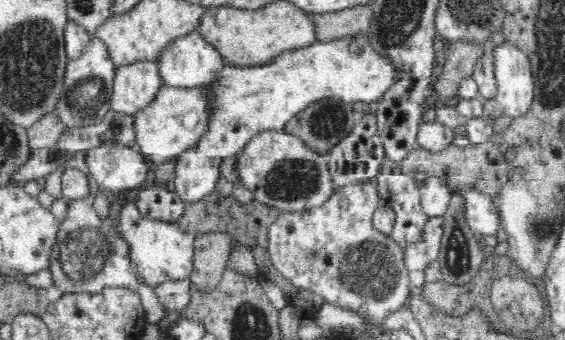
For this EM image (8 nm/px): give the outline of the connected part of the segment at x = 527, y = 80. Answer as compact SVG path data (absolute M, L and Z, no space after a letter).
M508 41L493 52L496 67L496 102L513 120L527 115L535 101L535 82L529 55Z

